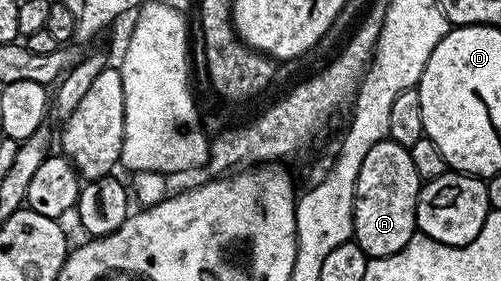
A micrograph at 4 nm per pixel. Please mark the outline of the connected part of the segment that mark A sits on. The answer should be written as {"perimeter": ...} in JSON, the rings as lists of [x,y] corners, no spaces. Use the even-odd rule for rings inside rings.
{"perimeter":[[[387,138],[368,150],[364,166],[360,166],[360,178],[356,178],[352,237],[366,257],[391,256],[408,246],[418,227],[416,206],[423,183],[416,174],[410,150],[400,146],[400,142]]]}

